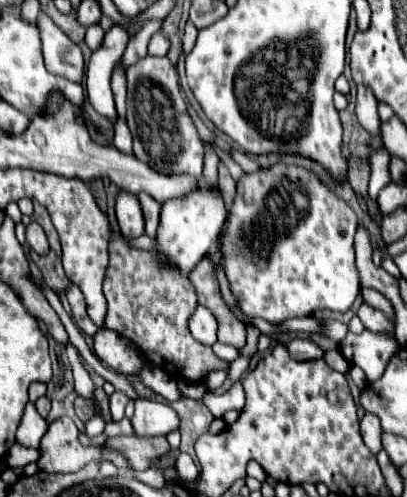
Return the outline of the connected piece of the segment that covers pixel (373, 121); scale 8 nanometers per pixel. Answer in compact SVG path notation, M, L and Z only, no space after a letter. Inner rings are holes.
M367 86L357 88L357 100L355 100L355 114L359 124L375 138L381 138L381 118L377 112L377 98Z

